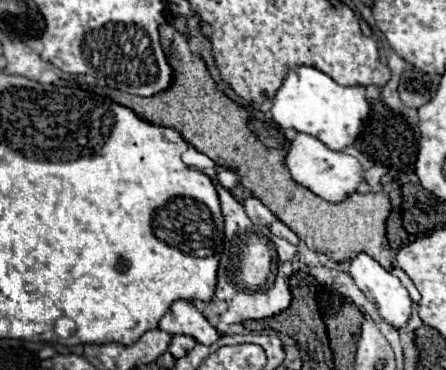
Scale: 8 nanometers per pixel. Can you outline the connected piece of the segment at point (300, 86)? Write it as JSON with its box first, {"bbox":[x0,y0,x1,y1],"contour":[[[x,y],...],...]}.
{"bbox":[270,66,370,150],"contour":[[[296,66],[286,74],[280,90],[274,96],[270,112],[280,128],[292,128],[296,132],[310,134],[324,142],[330,150],[342,150],[354,144],[358,138],[362,120],[368,116],[370,106],[364,98],[362,86],[340,86],[312,66]]]}

